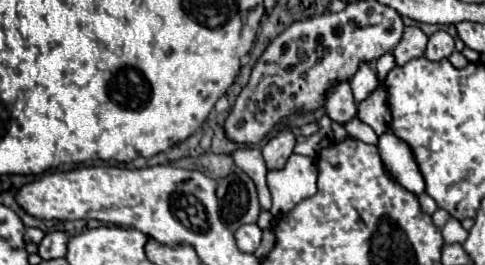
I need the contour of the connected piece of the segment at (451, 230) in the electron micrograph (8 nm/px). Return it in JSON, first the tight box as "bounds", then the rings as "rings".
{"bounds":[442,218,468,244],"rings":[[[450,218],[446,222],[446,226],[442,228],[442,236],[444,236],[444,242],[446,244],[454,244],[454,242],[464,242],[468,238],[468,230],[462,228],[462,224],[456,220],[456,218]]]}

